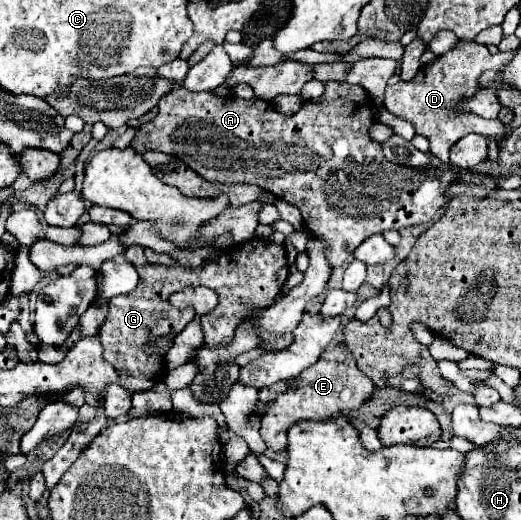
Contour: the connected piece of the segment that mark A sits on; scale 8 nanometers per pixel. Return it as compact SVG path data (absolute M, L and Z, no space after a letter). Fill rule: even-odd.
M325 82L323 96L305 100L299 112L291 116L279 112L273 104L259 98L217 98L211 92L191 92L181 86L159 100L159 114L151 122L139 126L139 136L131 148L135 148L139 154L147 150L175 154L207 182L255 184L297 206L301 210L305 230L325 242L329 266L339 268L369 236L429 222L433 214L445 206L447 186L453 180L453 174L449 172L451 166L443 164L439 158L435 158L435 174L431 172L431 182L421 174L415 174L415 170L385 168L383 148L369 136L373 122L375 104L367 90L347 82Z

